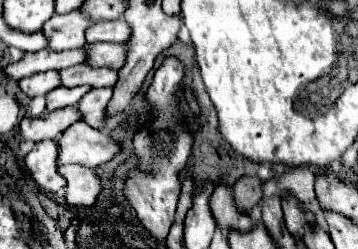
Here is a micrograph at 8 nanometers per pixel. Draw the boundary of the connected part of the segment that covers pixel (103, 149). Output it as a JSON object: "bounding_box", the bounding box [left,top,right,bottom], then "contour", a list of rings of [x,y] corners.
{"bounding_box":[59,121,121,167],"contour":[[[83,121],[75,123],[65,135],[61,135],[59,147],[59,165],[85,163],[87,167],[99,167],[121,153],[121,143]]]}

